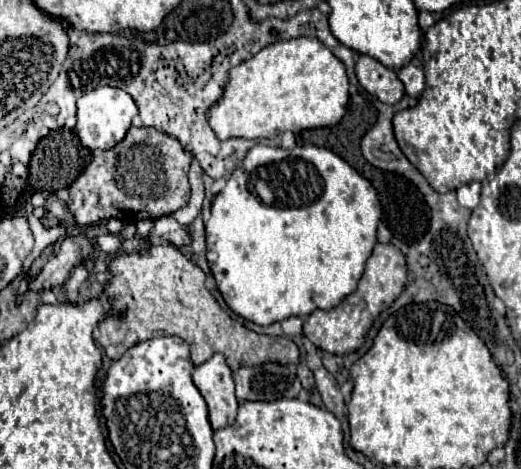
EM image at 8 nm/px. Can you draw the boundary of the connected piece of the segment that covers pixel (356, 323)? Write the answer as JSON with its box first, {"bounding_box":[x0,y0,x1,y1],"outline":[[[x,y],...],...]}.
{"bounding_box":[303,243,407,355],"outline":[[[375,243],[373,253],[367,259],[363,277],[359,279],[357,291],[347,295],[333,309],[313,311],[303,321],[303,335],[315,347],[319,347],[321,351],[327,351],[327,353],[345,355],[345,353],[351,353],[351,351],[359,349],[359,345],[363,343],[361,339],[365,337],[365,333],[373,325],[375,317],[399,297],[405,283],[407,283],[407,265],[405,265],[405,257],[401,255],[401,251],[391,243]]]}

